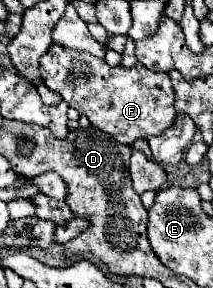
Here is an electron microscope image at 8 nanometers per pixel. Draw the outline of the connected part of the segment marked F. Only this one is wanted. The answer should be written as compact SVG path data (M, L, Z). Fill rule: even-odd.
M52 44L40 58L40 74L50 90L58 92L64 102L84 114L94 128L110 134L120 144L132 146L138 138L160 136L174 126L178 116L174 110L174 88L170 76L166 72L148 70L142 64L134 64L132 68L112 68L104 58L78 54L76 50Z

